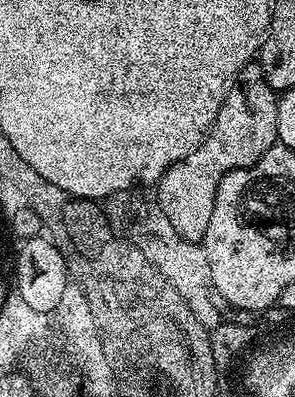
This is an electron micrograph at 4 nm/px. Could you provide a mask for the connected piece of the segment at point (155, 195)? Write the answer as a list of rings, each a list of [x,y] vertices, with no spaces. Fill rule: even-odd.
[[[131,180],[127,187],[116,188],[112,192],[104,192],[103,195],[87,196],[77,192],[73,195],[77,202],[95,201],[100,205],[99,214],[105,220],[105,226],[113,240],[123,242],[125,246],[137,250],[141,256],[143,251],[155,248],[152,244],[159,244],[159,248],[171,248],[171,241],[176,242],[179,235],[169,222],[170,216],[166,216],[166,209],[163,207],[162,189],[158,181],[144,182],[144,180]]]

